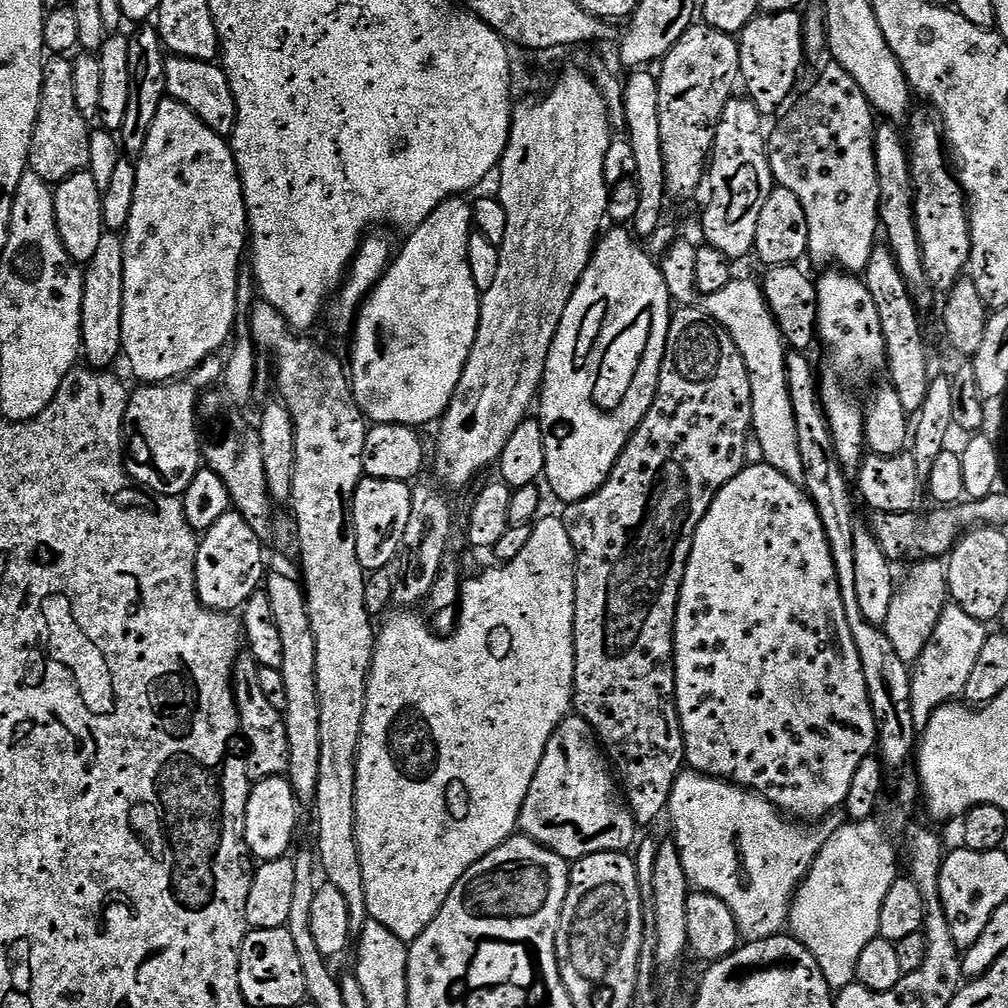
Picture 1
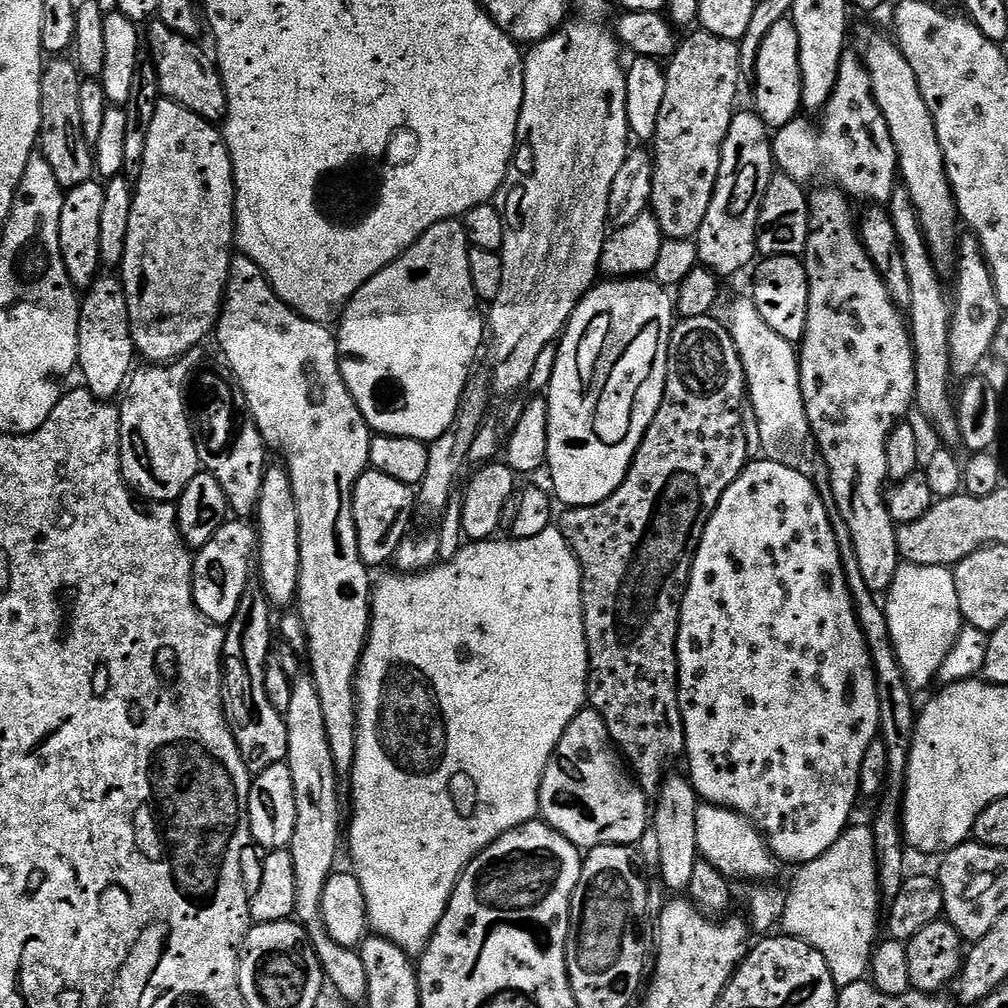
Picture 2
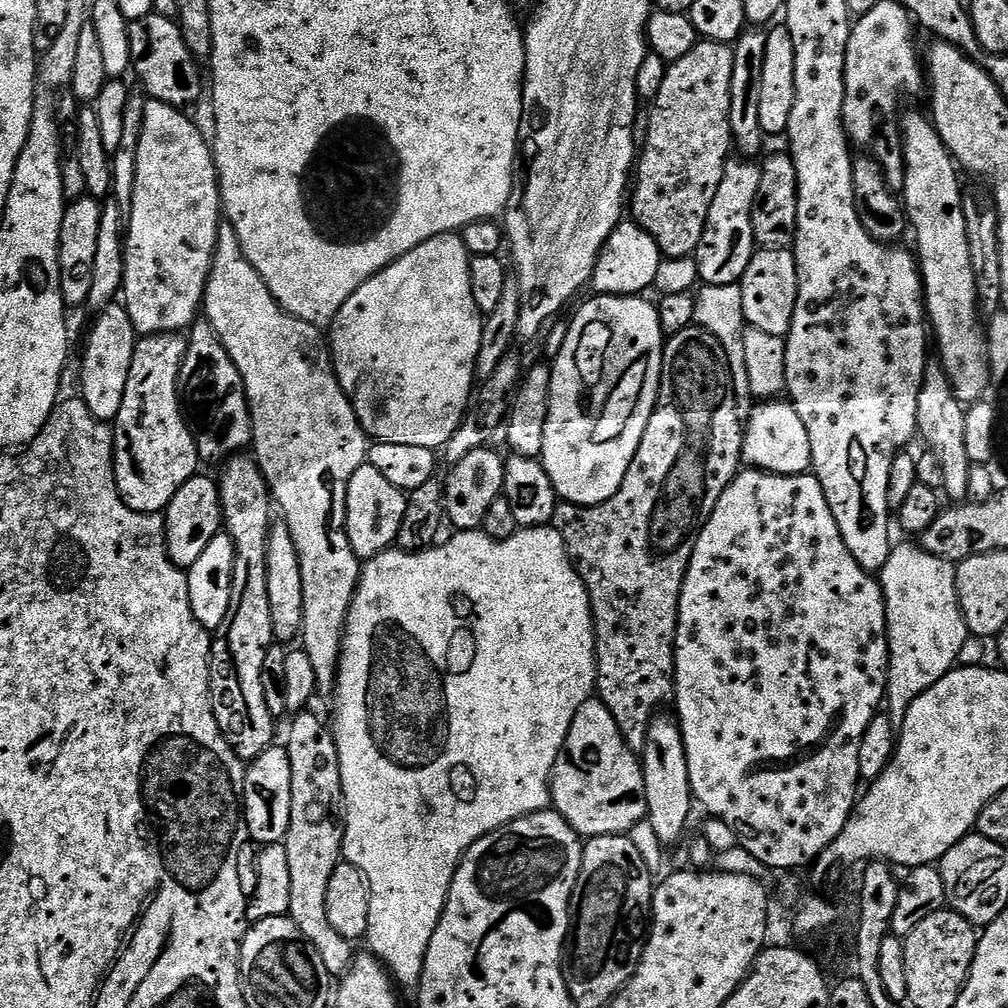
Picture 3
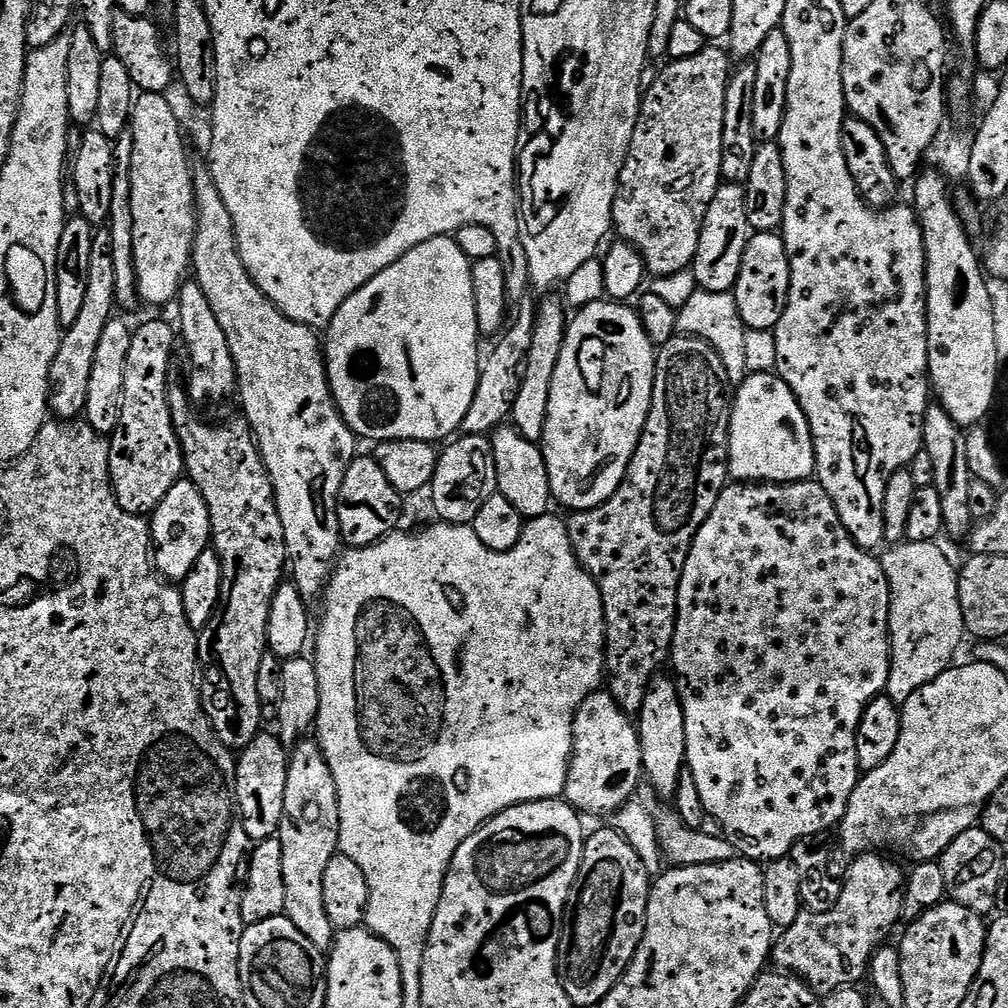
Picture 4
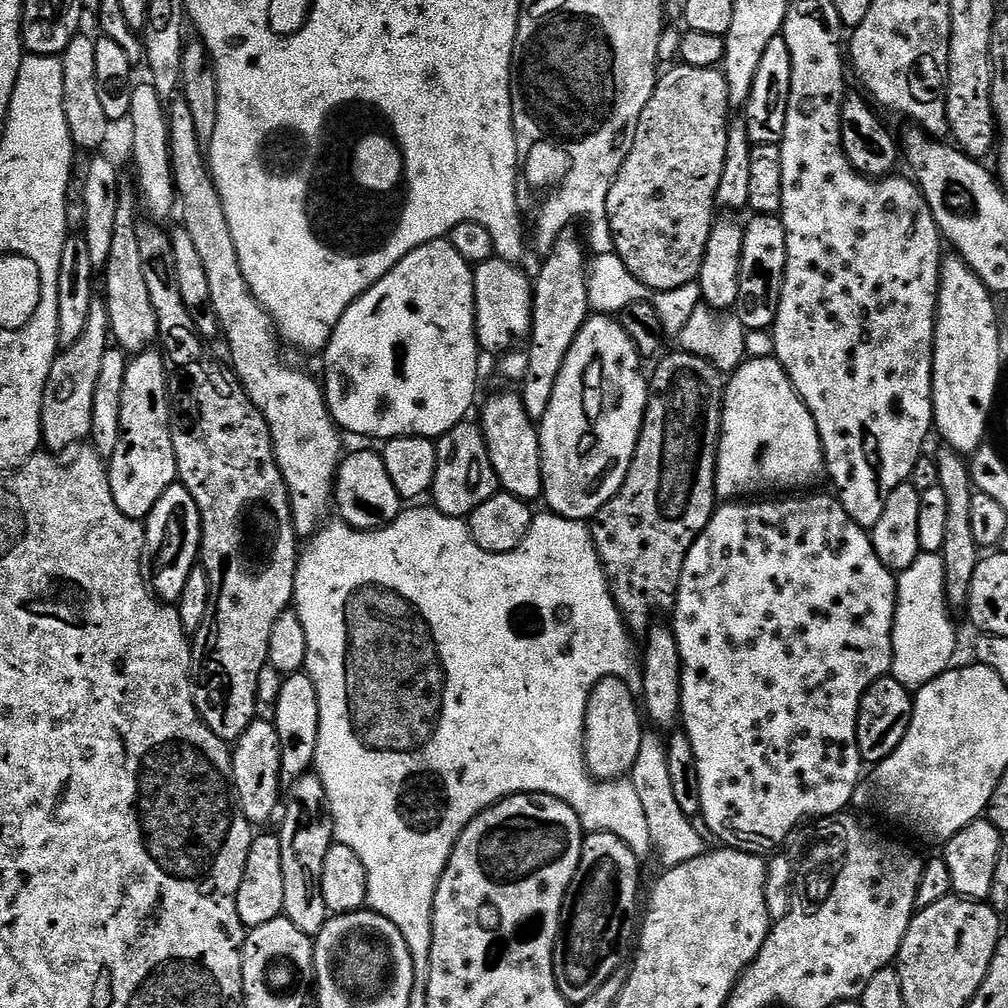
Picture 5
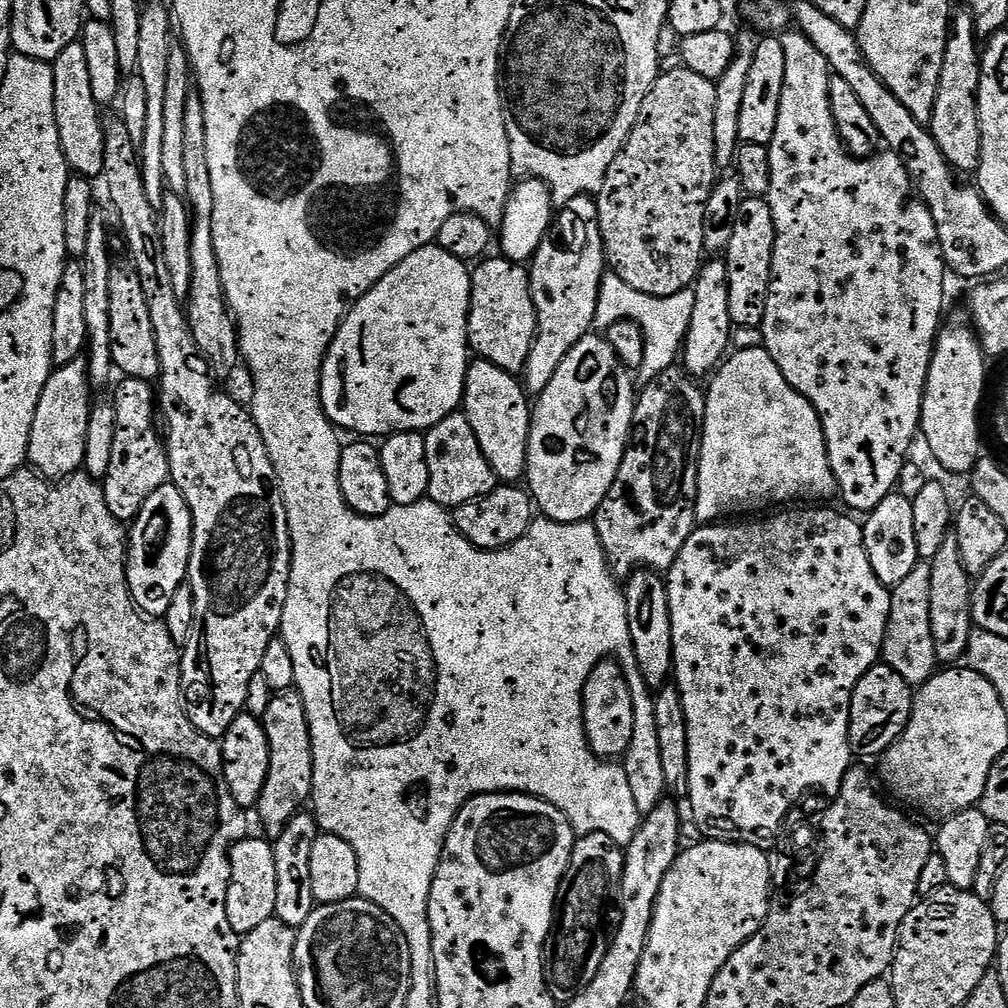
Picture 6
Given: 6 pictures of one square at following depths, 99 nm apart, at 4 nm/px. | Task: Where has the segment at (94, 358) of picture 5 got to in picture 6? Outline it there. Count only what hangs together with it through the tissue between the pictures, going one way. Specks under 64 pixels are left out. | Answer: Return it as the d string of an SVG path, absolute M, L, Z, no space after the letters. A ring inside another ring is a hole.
M87 359L70 362L48 375L42 398L38 398L38 410L34 410L34 426L30 426L27 463L49 481L59 482L84 467L86 430L94 407L92 391Z

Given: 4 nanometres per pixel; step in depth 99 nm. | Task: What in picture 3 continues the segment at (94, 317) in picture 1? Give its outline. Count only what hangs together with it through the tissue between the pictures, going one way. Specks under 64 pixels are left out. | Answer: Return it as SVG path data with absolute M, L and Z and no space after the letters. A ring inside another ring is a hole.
M123 303L107 304L95 316L88 345L84 348L84 362L80 366L79 395L95 420L112 422L118 410L122 410L122 398L126 398L126 378L130 378L130 362L134 362L138 333Z

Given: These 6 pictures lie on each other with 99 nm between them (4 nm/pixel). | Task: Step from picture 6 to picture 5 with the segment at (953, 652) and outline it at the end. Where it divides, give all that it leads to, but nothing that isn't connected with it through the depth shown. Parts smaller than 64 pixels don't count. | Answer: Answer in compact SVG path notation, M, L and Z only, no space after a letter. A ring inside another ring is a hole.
M940 446L934 452L934 459L938 468L938 487L946 496L946 538L942 541L939 553L945 564L945 594L953 609L963 609L968 602L974 570L982 559L982 550L974 542L974 533L970 527L970 498L974 489L968 473L968 460L961 453Z

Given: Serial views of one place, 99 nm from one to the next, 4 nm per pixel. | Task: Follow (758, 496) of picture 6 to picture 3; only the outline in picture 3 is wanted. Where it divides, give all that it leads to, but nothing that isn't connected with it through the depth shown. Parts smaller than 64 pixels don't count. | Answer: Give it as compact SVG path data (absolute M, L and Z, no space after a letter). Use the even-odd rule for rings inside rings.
M773 398L755 405L744 430L743 463L779 476L803 476L811 469L810 434L806 434L806 426L802 426L802 418L798 418L798 410L791 402Z

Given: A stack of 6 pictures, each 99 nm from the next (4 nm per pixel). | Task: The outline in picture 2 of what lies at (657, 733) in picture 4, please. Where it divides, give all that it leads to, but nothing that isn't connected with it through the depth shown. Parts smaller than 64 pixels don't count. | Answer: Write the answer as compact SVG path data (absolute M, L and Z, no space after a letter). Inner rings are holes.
M665 775L664 782L660 785L660 791L654 800L654 811L650 816L650 827L658 834L659 839L659 883L668 892L670 890L672 894L680 894L690 886L694 864L700 856L695 830L698 797L696 791L692 789L691 779L683 775L682 777L672 775Z

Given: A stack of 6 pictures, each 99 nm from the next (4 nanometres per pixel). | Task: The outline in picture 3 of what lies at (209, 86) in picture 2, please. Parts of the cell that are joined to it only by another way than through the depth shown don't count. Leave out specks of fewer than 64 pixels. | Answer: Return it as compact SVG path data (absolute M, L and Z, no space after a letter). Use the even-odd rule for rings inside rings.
M155 14L133 20L128 25L130 30L130 48L132 50L131 71L136 72L140 79L139 87L151 99L166 102L170 106L181 110L187 109L200 95L205 95L206 80L200 77L201 61L186 46L186 38L182 38L179 23L170 16Z

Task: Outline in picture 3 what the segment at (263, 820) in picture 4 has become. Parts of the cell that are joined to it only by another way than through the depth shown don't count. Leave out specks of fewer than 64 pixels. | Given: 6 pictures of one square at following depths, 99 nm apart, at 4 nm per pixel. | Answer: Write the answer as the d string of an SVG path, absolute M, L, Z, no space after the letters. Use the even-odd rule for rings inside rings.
M270 747L250 761L244 773L244 821L249 837L257 840L257 845L279 844L283 841L290 826L291 797L292 775L287 747Z

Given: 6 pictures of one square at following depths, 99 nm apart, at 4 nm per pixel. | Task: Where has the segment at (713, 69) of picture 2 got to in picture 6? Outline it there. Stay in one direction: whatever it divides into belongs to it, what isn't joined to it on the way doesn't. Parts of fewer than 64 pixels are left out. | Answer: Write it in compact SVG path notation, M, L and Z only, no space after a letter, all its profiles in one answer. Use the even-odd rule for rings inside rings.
M680 67L670 73L661 72L657 76L650 94L642 102L640 117L636 119L636 125L628 135L624 143L624 149L616 155L606 178L602 182L598 195L595 197L596 209L598 210L598 222L600 233L604 239L604 250L607 259L614 267L614 275L622 278L626 286L634 286L634 290L642 290L642 294L654 294L655 296L669 296L678 294L678 290L686 290L696 283L696 275L699 274L706 260L703 248L703 216L704 208L712 193L712 187L718 179L716 167L716 155L714 154L714 102L716 101L716 81L702 78L702 74L694 74L694 70Z

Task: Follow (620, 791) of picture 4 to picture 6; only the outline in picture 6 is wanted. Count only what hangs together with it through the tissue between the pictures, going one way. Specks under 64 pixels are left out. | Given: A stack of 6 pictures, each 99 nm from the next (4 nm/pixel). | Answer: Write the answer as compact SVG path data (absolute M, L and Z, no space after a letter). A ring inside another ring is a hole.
M615 659L602 661L586 678L584 687L584 733L588 735L588 744L592 752L601 758L620 758L625 755L634 731L634 705L631 702L630 686L626 682L626 674Z

